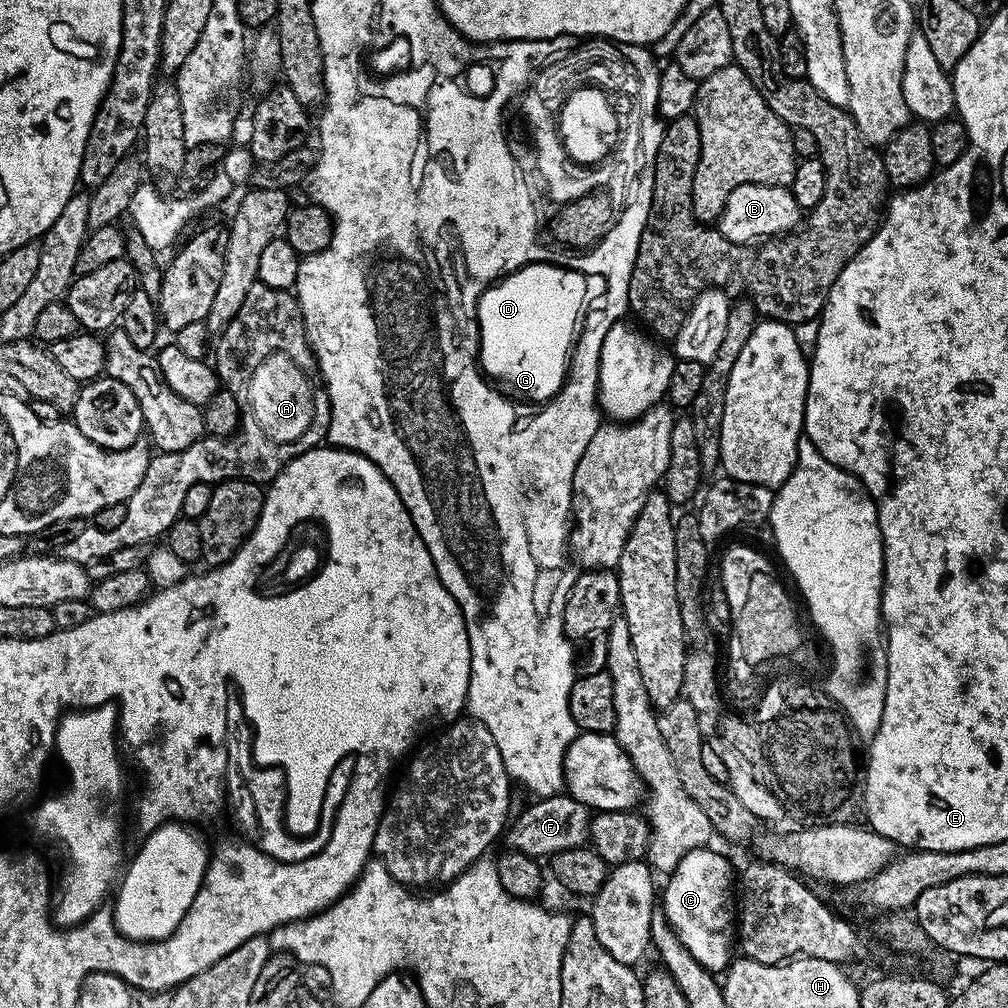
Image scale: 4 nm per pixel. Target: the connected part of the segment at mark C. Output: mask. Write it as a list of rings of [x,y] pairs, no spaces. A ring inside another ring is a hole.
[[[705,846],[696,848],[683,856],[674,872],[669,873],[667,884],[662,888],[660,906],[676,933],[681,944],[686,947],[695,960],[713,974],[723,973],[730,965],[734,953],[734,940],[726,932],[734,916],[728,912],[728,890],[730,878],[735,877],[735,869],[727,858]]]

